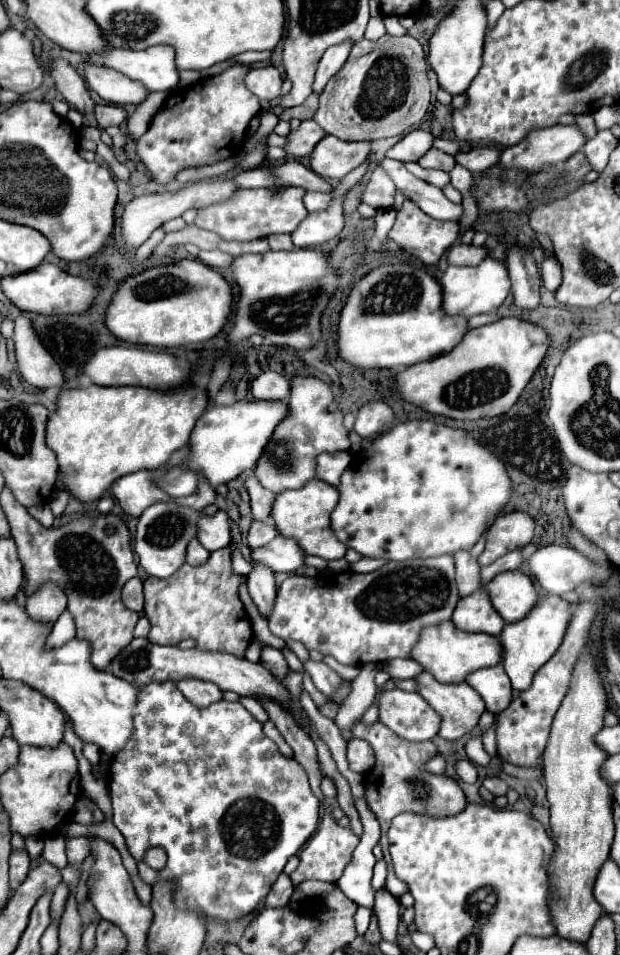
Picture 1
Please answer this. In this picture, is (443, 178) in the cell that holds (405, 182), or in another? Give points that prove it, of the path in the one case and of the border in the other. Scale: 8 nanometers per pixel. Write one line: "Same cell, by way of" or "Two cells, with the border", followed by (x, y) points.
Two cells, with the border (405, 163), (405, 167), (413, 176), (442, 189)

